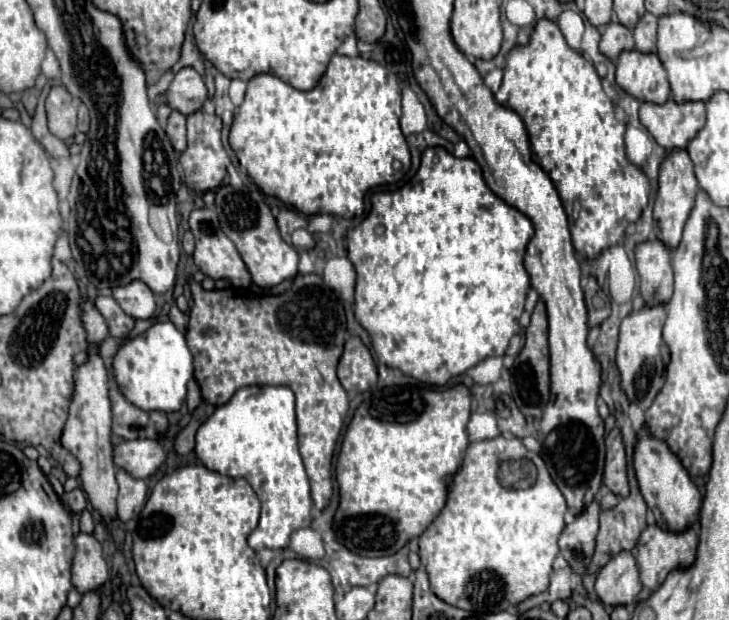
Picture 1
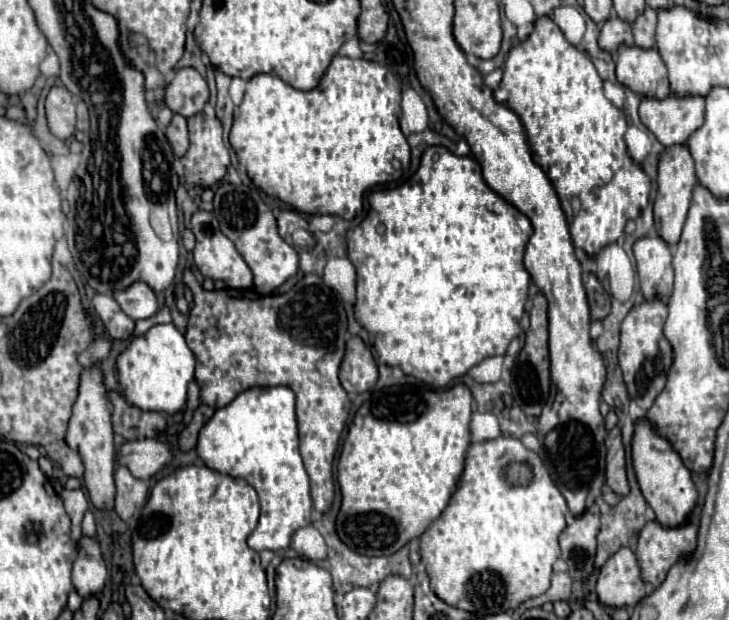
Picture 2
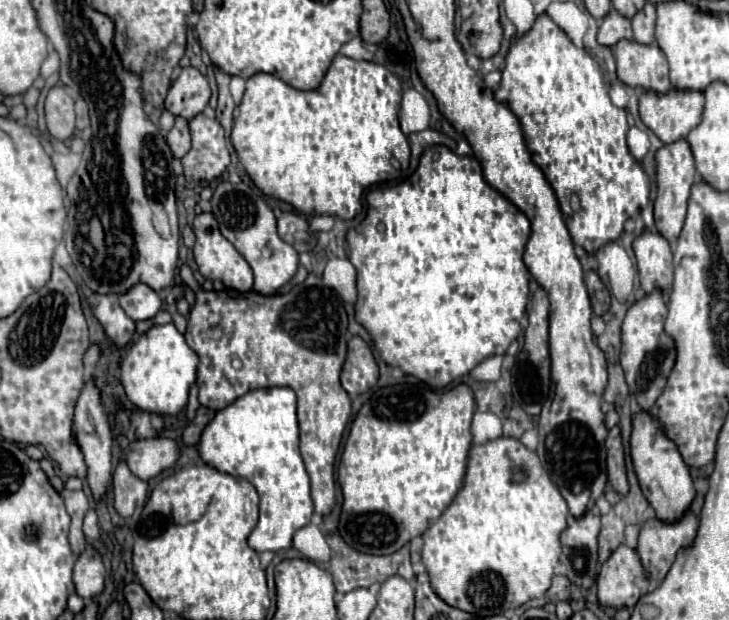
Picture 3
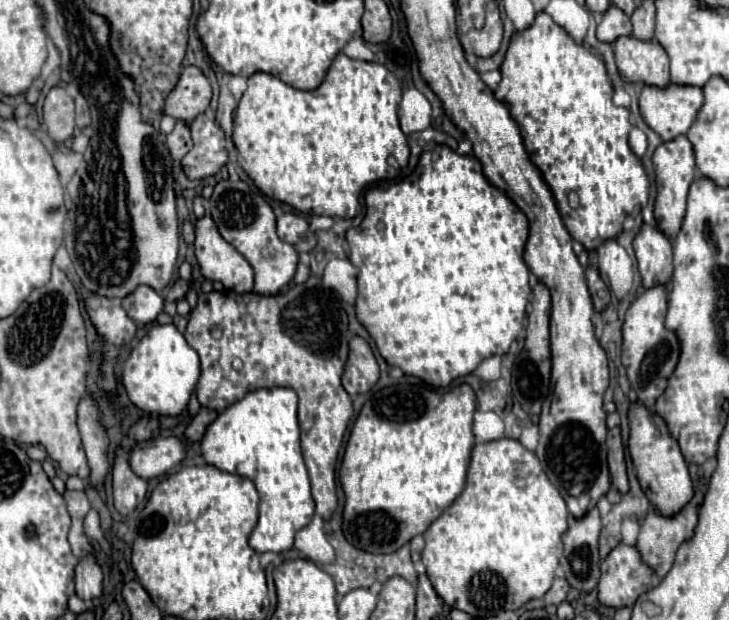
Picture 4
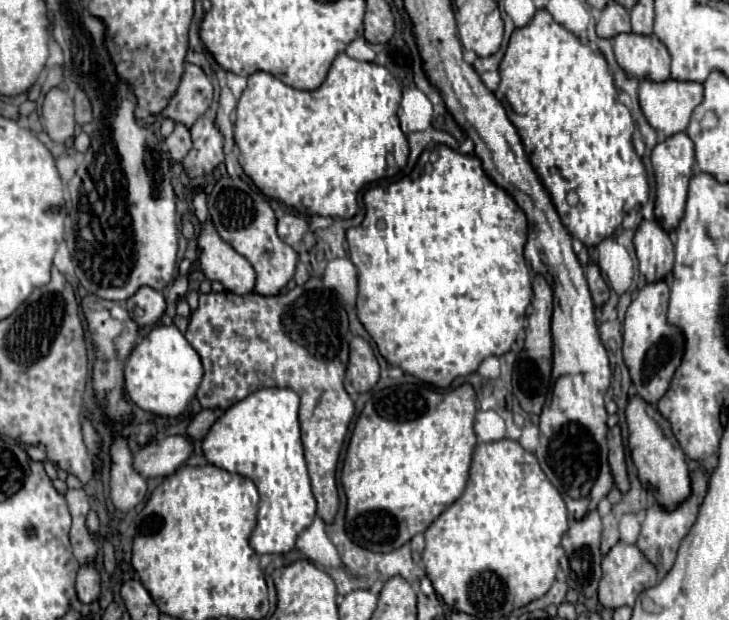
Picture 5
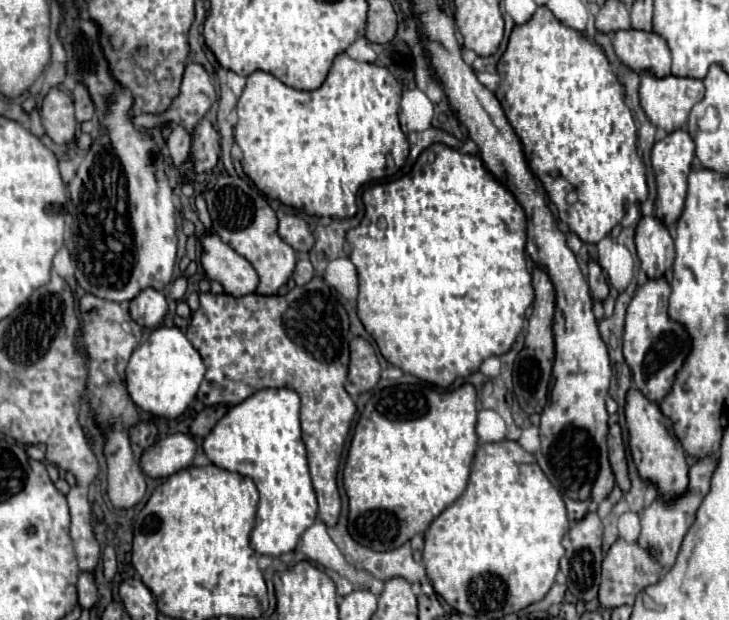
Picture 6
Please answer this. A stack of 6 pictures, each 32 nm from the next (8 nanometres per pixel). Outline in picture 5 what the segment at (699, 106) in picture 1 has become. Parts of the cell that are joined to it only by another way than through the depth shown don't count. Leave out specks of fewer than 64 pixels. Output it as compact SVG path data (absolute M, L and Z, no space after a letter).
M642 80L638 94L640 94L640 108L642 108L648 124L656 132L664 134L664 138L670 138L688 128L688 122L692 120L692 110L696 110L696 106L702 102L704 88L702 88L702 84L694 84L694 82L666 80L662 84L656 84L650 80Z

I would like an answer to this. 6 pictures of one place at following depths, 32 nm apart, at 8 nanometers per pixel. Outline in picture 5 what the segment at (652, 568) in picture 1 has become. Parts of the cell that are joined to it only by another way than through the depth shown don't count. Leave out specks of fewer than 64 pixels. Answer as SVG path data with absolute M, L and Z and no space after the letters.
M700 468L700 470L696 470L696 474L692 478L692 496L678 510L666 512L658 504L652 504L646 510L646 514L642 518L642 530L640 530L640 536L638 536L636 546L642 550L642 554L648 558L648 562L652 562L658 568L658 574L660 576L664 576L672 568L674 558L676 558L676 550L678 550L680 542L688 536L688 530L694 526L696 514L698 514L698 506L704 500L706 488L708 488L708 480L706 480L704 470Z

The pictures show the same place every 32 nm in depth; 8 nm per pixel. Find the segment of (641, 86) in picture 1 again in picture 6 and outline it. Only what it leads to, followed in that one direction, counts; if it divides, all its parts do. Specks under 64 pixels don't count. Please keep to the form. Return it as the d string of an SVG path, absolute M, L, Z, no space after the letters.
M620 30L612 38L618 60L636 74L652 70L656 78L670 74L670 50L656 32Z

